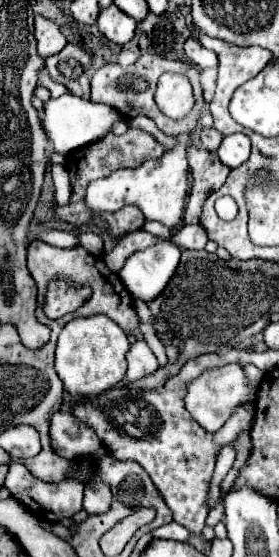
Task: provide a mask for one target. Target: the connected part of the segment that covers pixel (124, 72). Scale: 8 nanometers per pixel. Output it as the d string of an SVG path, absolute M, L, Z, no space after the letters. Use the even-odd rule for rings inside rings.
M142 55L134 65L128 65L128 67L120 67L118 63L106 63L102 65L94 75L92 75L92 97L90 101L94 103L106 103L110 107L114 107L122 117L126 119L134 119L138 115L146 115L150 117L158 129L166 135L182 135L182 133L190 133L194 131L196 127L196 121L198 121L198 115L200 115L200 109L204 105L204 99L202 99L202 89L200 89L200 83L198 83L198 69L194 65L188 65L188 63L182 63L182 61L170 61L170 59L162 59L158 55ZM162 73L180 73L180 75L186 75L192 83L192 89L194 89L194 111L190 115L186 115L186 119L166 119L166 115L162 115L162 111L158 111L158 105L154 103L154 87L158 83L158 77Z

